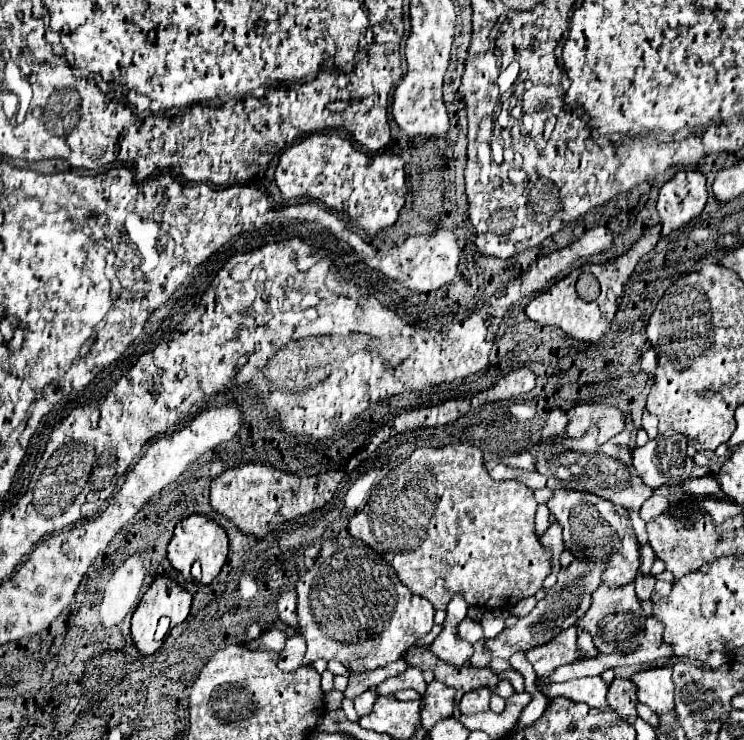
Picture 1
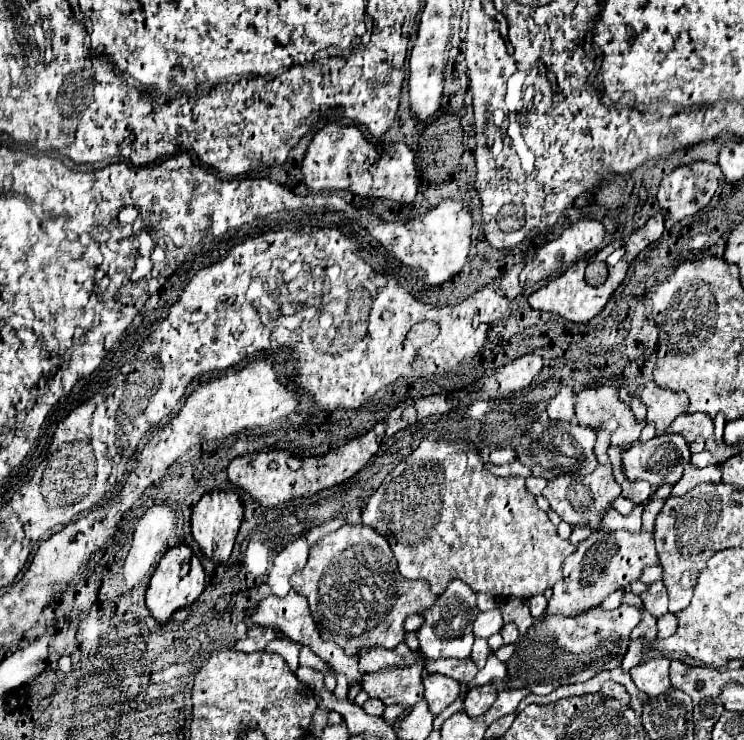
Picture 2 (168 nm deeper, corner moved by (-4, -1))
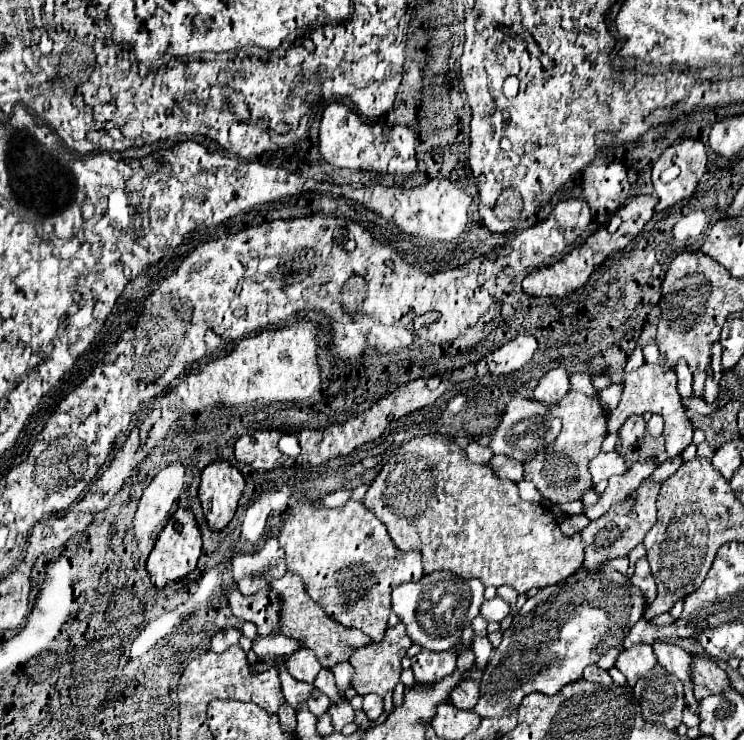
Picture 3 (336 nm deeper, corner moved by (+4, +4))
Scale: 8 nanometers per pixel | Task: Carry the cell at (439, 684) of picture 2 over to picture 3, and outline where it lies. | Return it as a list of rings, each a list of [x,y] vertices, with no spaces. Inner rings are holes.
[[[455,646],[445,652],[431,652],[423,648],[417,656],[411,658],[411,662],[413,662],[411,668],[415,672],[415,680],[431,686],[455,670],[455,662],[457,662]]]

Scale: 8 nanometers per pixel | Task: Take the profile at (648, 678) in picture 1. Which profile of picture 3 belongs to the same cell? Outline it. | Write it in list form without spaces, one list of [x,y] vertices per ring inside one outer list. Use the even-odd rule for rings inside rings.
[[[633,644],[631,648],[625,648],[615,660],[615,668],[629,680],[629,686],[635,686],[637,680],[643,678],[655,664],[655,652],[647,644]]]

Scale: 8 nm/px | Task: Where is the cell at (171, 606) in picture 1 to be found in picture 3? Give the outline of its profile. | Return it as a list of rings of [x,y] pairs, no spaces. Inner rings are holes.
[[[179,508],[171,520],[167,522],[167,526],[163,528],[163,532],[159,534],[149,560],[147,560],[147,572],[151,576],[151,580],[155,582],[155,586],[165,586],[169,580],[181,580],[185,578],[189,572],[195,570],[197,560],[201,554],[201,532],[195,520],[195,514],[189,510]]]

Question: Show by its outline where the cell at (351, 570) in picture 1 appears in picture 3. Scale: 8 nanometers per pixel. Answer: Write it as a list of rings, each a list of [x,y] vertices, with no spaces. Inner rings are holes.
[[[321,496],[315,500],[297,502],[293,508],[289,508],[283,514],[283,526],[277,540],[279,540],[279,546],[285,550],[287,568],[295,570],[303,578],[307,594],[315,602],[319,602],[319,606],[323,606],[323,610],[327,610],[331,618],[335,618],[343,626],[359,628],[373,642],[383,640],[383,634],[387,628],[387,616],[391,614],[393,586],[397,586],[399,582],[415,582],[425,574],[421,564],[421,554],[401,552],[393,544],[385,524],[377,520],[375,514],[367,510],[361,500],[349,500],[347,504],[337,508],[323,506]]]

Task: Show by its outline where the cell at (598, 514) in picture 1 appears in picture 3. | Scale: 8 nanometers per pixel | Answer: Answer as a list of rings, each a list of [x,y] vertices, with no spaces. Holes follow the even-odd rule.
[[[569,390],[567,396],[549,406],[549,412],[561,418],[563,428],[553,444],[547,444],[543,452],[537,452],[523,462],[523,478],[533,482],[537,490],[551,502],[571,502],[579,500],[581,494],[593,486],[587,478],[587,462],[595,458],[601,450],[601,442],[607,436],[607,414],[601,408],[599,400]]]

